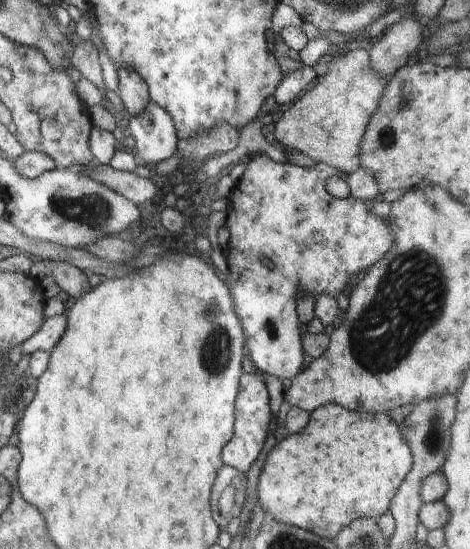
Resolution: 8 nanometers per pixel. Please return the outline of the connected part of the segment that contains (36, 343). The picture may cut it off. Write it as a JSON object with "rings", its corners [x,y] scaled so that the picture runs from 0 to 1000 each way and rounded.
{"rings":[[[143,566],[126,576],[100,577],[100,583],[91,587],[91,597],[81,601],[70,614],[60,616],[53,623],[47,623],[51,645],[66,645],[77,638],[96,638],[106,641],[113,638],[130,612],[138,608],[138,597],[143,597]]]}

